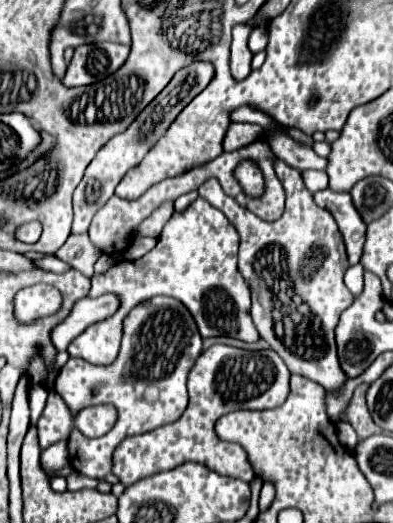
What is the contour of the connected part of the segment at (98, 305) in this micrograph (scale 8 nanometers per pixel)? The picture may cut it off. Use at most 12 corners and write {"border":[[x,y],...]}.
{"border":[[115,295],[75,301],[51,331],[57,351],[119,307]]}

